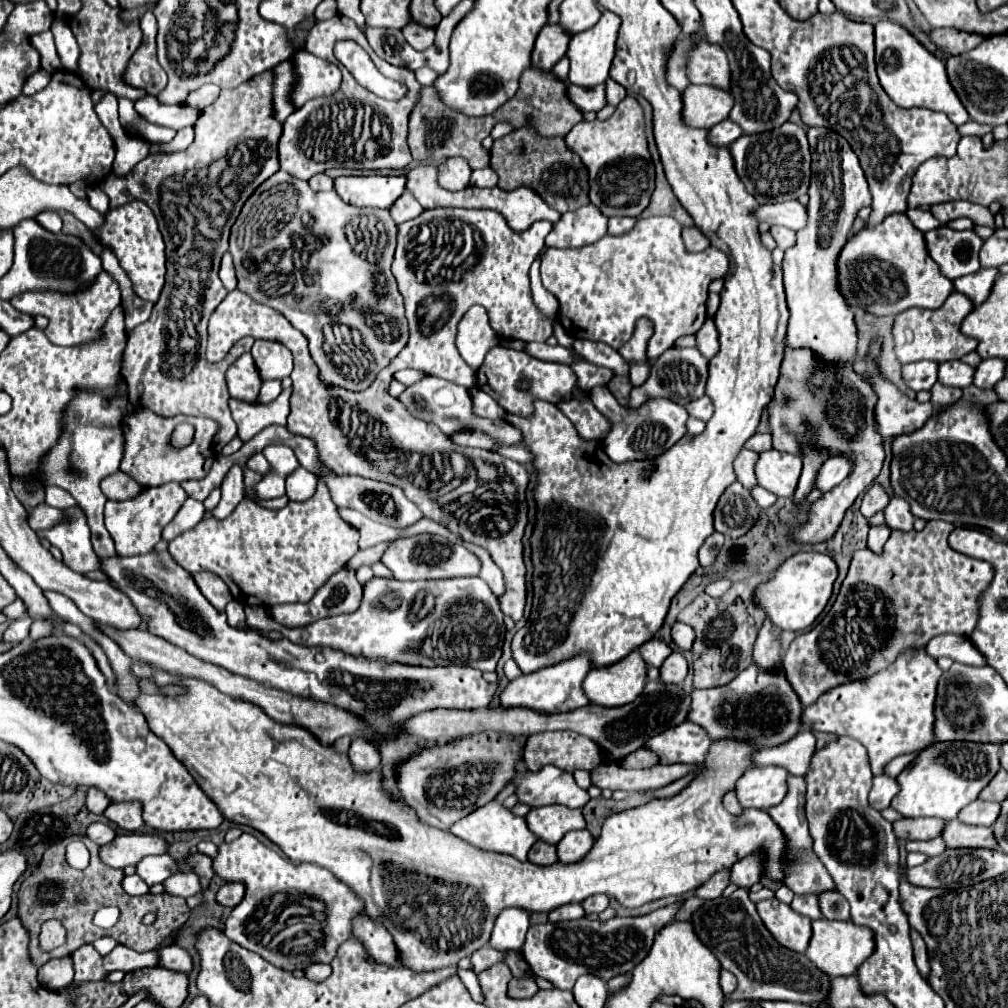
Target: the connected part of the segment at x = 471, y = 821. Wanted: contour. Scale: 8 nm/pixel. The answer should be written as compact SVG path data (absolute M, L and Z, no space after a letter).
M495 801L471 811L471 815L465 815L463 819L459 819L459 823L453 823L453 827L449 831L473 847L479 847L485 851L509 853L519 861L527 861L527 851L537 841L537 835L533 835L529 831L523 817L513 815L509 809L505 809L501 803L495 803Z

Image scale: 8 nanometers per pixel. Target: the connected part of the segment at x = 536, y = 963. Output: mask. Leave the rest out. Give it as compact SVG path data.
M677 901L643 917L613 917L605 923L583 917L577 921L533 925L527 931L521 953L531 971L551 981L557 989L573 989L577 977L583 973L593 973L603 981L609 981L615 975L631 973L633 967L645 959L655 941L655 935L673 921L681 905L683 903Z

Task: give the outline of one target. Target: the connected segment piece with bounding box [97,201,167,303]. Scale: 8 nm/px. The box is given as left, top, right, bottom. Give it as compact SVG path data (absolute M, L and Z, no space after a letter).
M133 201L123 207L117 207L105 215L105 225L99 229L97 239L107 243L115 251L135 293L141 299L155 303L155 299L159 299L159 291L163 291L167 258L164 239L157 229L157 219L153 211L143 201Z

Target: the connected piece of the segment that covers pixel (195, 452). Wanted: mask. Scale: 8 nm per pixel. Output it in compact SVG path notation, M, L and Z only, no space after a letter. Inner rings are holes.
M129 411L125 419L125 455L121 461L121 471L131 475L139 485L143 487L155 487L163 485L169 481L181 483L181 481L191 479L203 479L211 465L213 465L216 455L211 451L212 439L217 433L218 425L215 421L207 418L195 419L195 417L175 415L174 417L161 417L155 415L153 411ZM179 423L189 423L195 429L192 443L187 447L175 449L171 445L171 433Z

